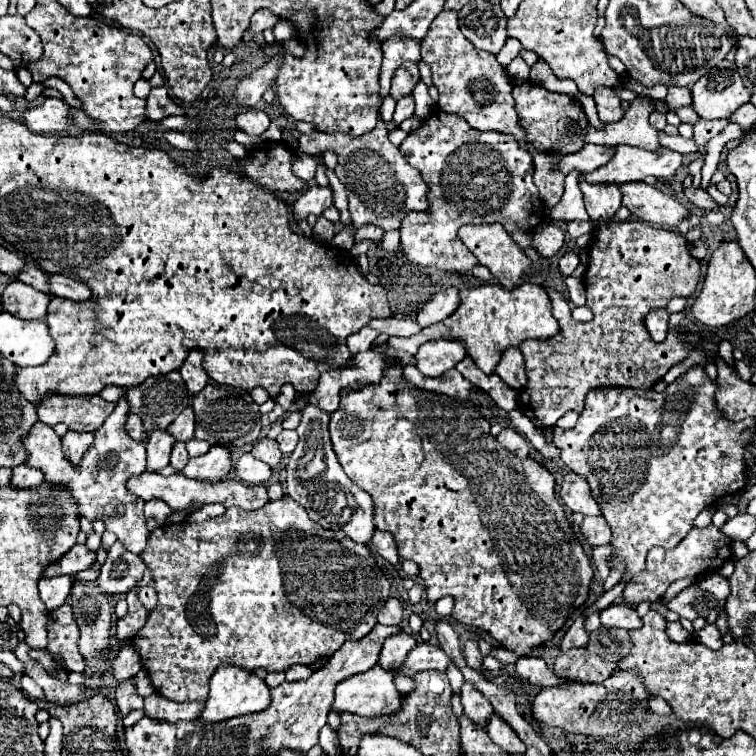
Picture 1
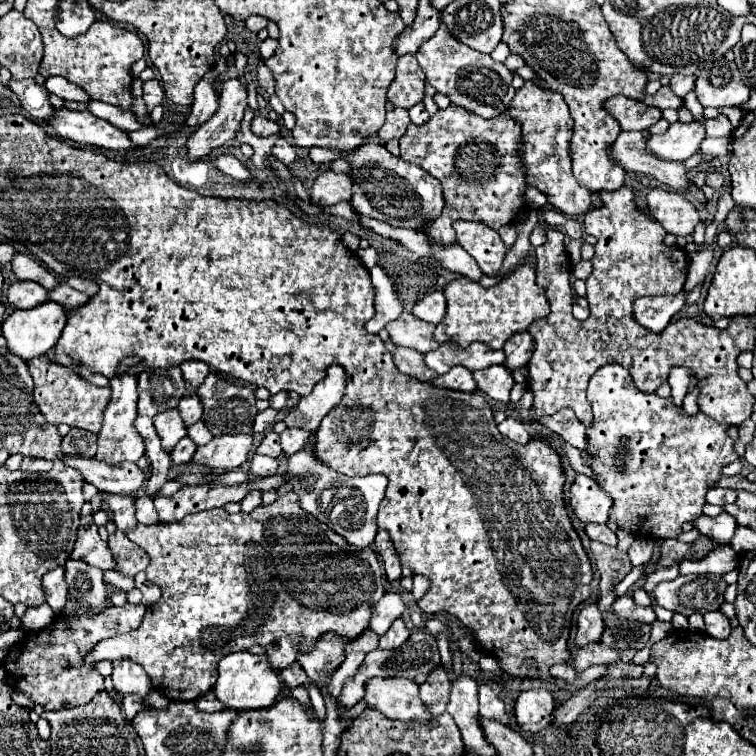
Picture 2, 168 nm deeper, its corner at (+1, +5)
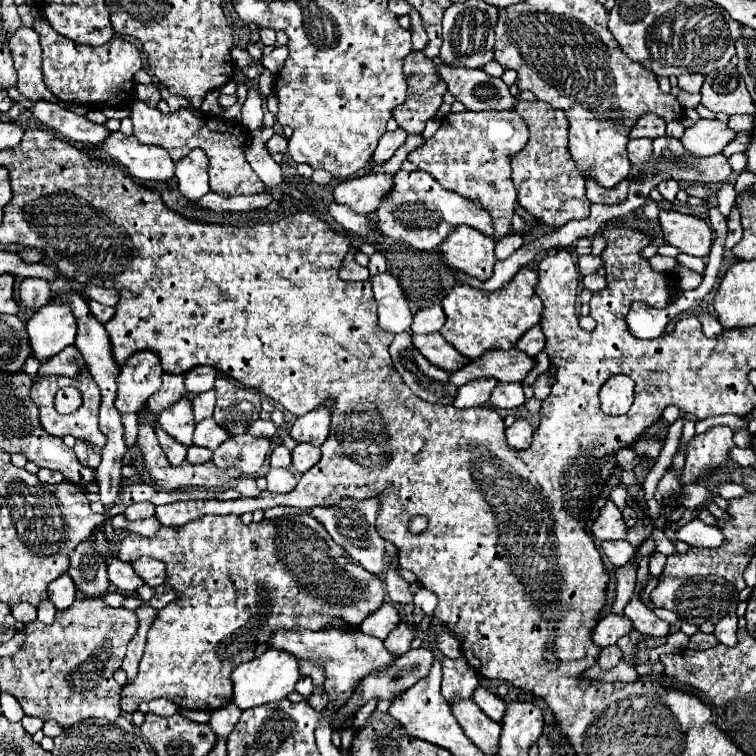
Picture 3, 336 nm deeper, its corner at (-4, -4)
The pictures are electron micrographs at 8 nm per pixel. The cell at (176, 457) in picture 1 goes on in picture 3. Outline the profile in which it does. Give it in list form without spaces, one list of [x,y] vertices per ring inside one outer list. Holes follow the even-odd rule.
[[[191,446],[189,450],[187,450],[187,460],[191,462],[191,464],[203,464],[203,462],[207,462],[207,460],[211,460],[211,450],[209,448],[201,448],[201,446]]]

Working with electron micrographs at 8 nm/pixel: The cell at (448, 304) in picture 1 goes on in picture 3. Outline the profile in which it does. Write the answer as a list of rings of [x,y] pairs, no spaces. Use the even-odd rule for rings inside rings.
[[[429,306],[421,308],[413,318],[413,332],[415,334],[433,334],[439,332],[445,324],[445,312],[441,306]]]

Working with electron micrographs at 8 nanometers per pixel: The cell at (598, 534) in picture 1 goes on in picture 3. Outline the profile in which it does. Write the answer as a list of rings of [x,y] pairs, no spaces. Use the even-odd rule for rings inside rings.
[[[607,540],[607,542],[601,544],[601,550],[603,550],[603,554],[609,558],[609,562],[613,566],[623,566],[635,556],[633,546],[629,542],[625,542],[625,540]]]

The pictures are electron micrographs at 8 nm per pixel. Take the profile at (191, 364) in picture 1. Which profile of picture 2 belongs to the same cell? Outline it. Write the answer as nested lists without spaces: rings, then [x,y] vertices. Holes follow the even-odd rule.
[[[184,361],[180,365],[184,379],[192,385],[192,387],[200,387],[202,381],[206,379],[206,375],[210,373],[210,367],[204,361]]]

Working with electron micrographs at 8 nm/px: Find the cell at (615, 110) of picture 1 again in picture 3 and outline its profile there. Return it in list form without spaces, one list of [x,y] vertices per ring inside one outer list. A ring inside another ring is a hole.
[[[643,114],[631,128],[629,138],[659,138],[665,136],[665,120],[655,114]]]

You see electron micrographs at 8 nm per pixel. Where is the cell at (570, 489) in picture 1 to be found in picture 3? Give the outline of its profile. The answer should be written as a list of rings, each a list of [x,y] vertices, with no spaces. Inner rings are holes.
[[[607,500],[607,504],[601,508],[599,516],[595,518],[595,522],[591,526],[591,532],[599,540],[619,540],[619,538],[625,538],[627,526],[625,526],[625,522],[621,518],[621,512],[617,510],[617,506],[611,500]]]

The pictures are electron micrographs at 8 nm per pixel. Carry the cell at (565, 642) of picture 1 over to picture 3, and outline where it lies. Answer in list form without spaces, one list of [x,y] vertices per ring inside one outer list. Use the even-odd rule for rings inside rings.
[[[607,614],[605,618],[601,618],[597,622],[597,626],[593,628],[591,632],[591,638],[593,642],[599,646],[599,648],[605,648],[605,646],[611,646],[615,644],[621,636],[625,636],[629,630],[631,630],[631,622],[627,620],[627,616],[617,616],[617,614]]]

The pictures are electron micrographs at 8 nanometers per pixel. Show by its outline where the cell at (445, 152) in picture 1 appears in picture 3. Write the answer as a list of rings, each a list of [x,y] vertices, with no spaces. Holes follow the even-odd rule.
[[[513,110],[507,112],[457,112],[457,114],[447,114],[447,118],[441,122],[439,130],[435,132],[433,138],[425,140],[423,146],[417,150],[409,152],[407,160],[415,164],[419,170],[429,172],[445,190],[453,190],[469,200],[479,200],[483,208],[491,214],[493,228],[495,228],[495,240],[501,240],[507,236],[511,228],[511,216],[515,212],[517,204],[517,190],[511,180],[511,158],[525,146],[529,138],[527,124],[523,124],[521,116],[517,116]]]

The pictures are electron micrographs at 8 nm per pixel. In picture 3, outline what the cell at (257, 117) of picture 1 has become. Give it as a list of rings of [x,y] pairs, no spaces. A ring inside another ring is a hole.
[[[273,134],[269,138],[269,142],[267,142],[267,148],[269,148],[271,154],[275,154],[275,152],[287,154],[287,140],[285,140],[285,136],[283,134]]]

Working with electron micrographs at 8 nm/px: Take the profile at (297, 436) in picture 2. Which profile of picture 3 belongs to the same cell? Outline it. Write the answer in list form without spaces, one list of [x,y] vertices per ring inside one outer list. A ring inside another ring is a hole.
[[[299,442],[299,444],[293,448],[291,456],[293,456],[293,468],[295,468],[297,472],[307,472],[313,464],[319,462],[321,452],[319,452],[317,446],[311,446],[311,444],[303,444],[303,442]]]

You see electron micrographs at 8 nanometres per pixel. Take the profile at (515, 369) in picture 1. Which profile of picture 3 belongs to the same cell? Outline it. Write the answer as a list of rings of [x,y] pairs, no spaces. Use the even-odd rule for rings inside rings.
[[[539,326],[531,328],[531,330],[515,344],[515,348],[521,350],[521,352],[527,352],[527,356],[535,358],[535,356],[545,348],[545,336],[543,336],[541,328],[539,328]]]

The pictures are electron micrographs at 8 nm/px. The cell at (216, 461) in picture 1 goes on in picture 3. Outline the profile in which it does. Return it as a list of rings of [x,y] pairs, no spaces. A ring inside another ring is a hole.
[[[251,434],[233,436],[223,442],[215,452],[211,462],[219,470],[241,470],[245,476],[257,474],[269,452],[269,438],[255,438]]]

